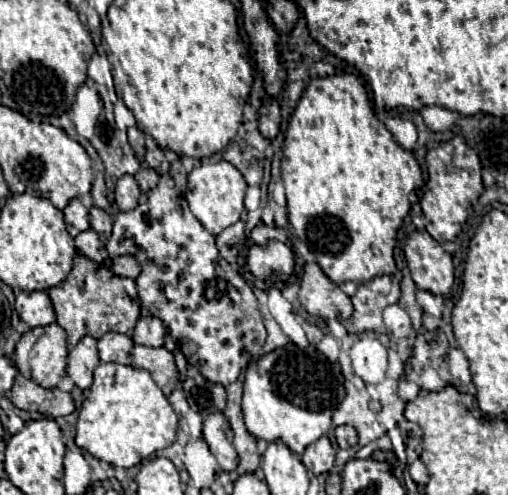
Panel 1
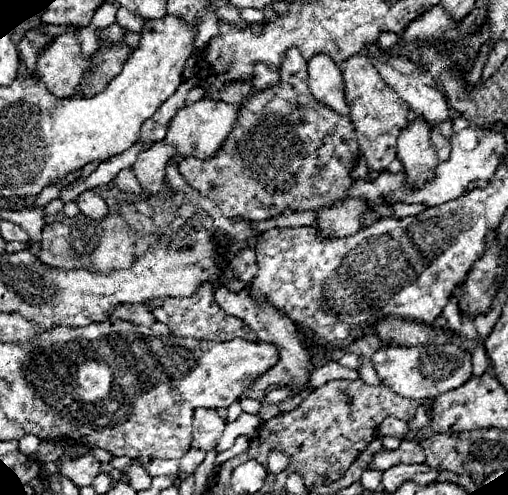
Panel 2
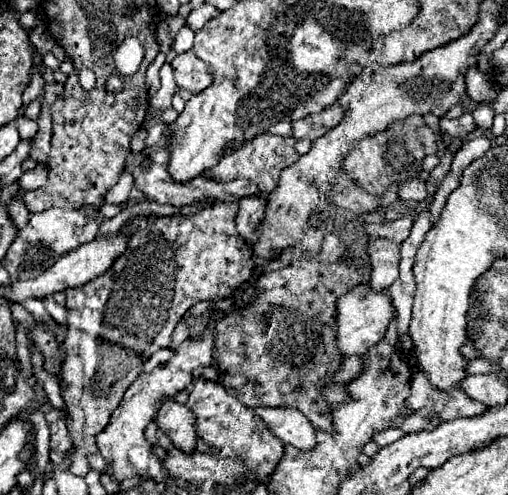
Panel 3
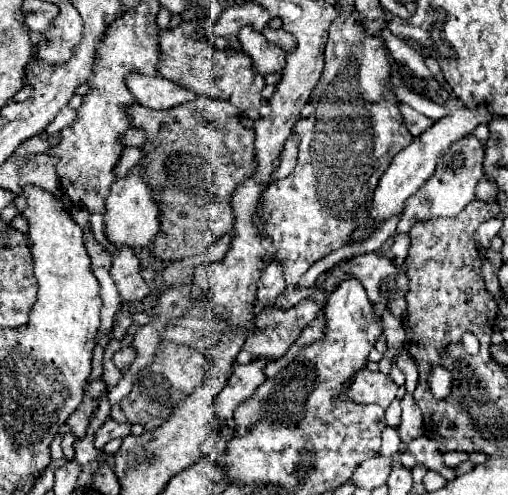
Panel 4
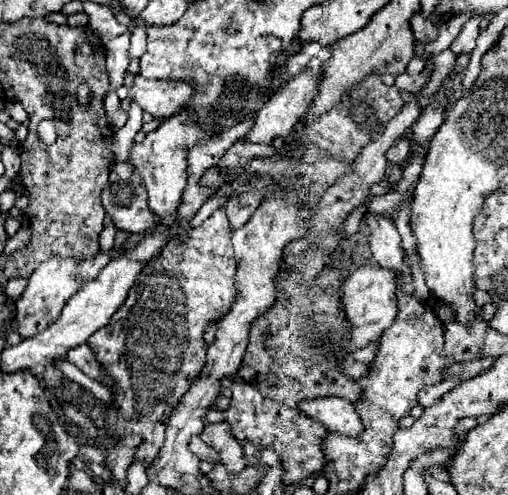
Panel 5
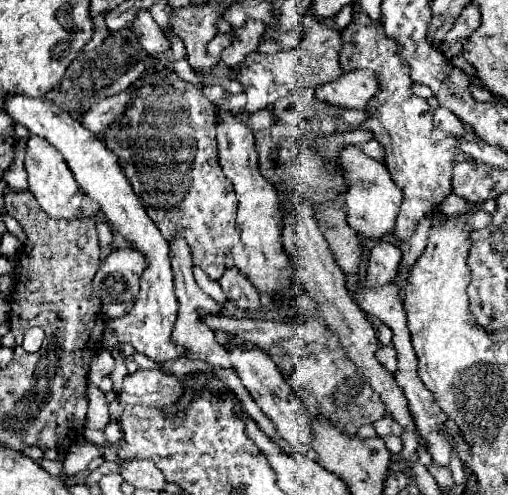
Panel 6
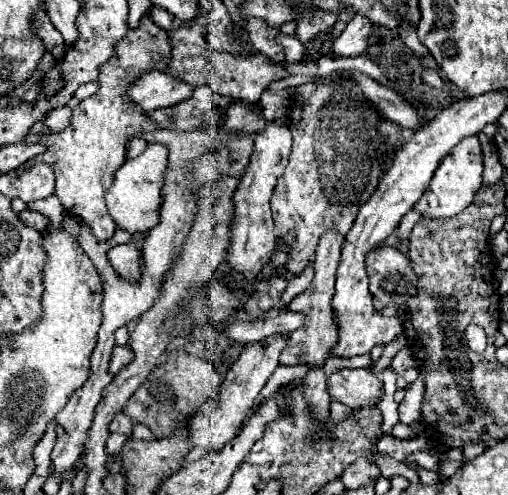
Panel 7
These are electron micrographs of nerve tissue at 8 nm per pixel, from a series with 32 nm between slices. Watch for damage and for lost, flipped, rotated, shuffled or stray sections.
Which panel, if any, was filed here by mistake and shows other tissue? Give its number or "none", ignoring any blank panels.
1

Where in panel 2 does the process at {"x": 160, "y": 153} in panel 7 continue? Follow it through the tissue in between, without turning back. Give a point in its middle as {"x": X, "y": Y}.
{"x": 198, "y": 130}

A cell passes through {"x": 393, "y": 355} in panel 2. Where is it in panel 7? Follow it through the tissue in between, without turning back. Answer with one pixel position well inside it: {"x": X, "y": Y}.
{"x": 461, "y": 176}

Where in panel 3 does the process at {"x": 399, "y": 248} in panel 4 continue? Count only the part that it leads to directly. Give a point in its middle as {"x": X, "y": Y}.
{"x": 118, "y": 193}

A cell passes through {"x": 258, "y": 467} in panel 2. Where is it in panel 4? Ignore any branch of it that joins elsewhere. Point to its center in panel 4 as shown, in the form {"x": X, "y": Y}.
{"x": 440, "y": 379}

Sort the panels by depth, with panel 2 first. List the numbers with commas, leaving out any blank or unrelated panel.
2, 3, 4, 5, 6, 7

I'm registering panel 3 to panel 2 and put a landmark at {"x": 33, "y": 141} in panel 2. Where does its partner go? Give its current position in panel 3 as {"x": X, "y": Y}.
{"x": 496, "y": 210}

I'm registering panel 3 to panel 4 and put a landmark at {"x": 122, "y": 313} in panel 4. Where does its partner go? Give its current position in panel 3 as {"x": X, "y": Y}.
{"x": 401, "y": 233}

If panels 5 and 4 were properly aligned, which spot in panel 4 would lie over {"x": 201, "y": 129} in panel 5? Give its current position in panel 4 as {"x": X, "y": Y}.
{"x": 319, "y": 360}

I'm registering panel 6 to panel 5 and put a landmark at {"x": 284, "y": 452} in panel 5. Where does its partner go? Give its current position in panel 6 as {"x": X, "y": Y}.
{"x": 304, "y": 47}

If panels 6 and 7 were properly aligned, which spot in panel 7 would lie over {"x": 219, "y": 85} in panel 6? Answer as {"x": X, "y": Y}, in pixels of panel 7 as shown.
{"x": 288, "y": 85}

